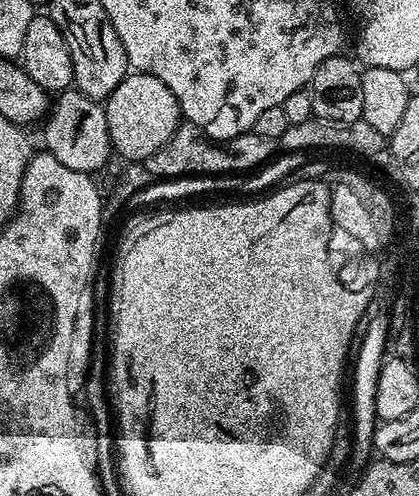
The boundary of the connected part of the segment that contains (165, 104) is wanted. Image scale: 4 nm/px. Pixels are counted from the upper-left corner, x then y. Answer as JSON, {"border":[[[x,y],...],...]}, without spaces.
{"border":[[[128,71],[127,77],[109,94],[105,101],[105,122],[109,122],[109,138],[111,147],[116,153],[124,156],[127,162],[145,162],[153,150],[165,146],[169,138],[178,130],[181,123],[179,103],[161,82],[161,78],[153,78],[153,74]]]}

